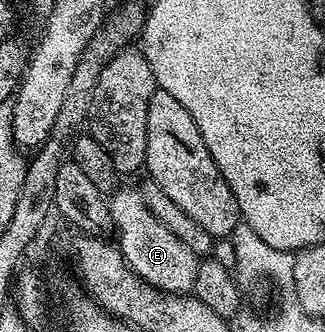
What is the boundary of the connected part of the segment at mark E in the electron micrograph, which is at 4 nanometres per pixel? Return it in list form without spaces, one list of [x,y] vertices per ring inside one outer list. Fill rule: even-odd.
[[[124,186],[111,193],[110,203],[115,243],[134,274],[162,292],[191,293],[198,263],[196,253],[186,246],[186,242],[174,238],[174,234],[170,234],[170,230],[166,230],[166,226],[154,218],[142,194],[135,187]]]

